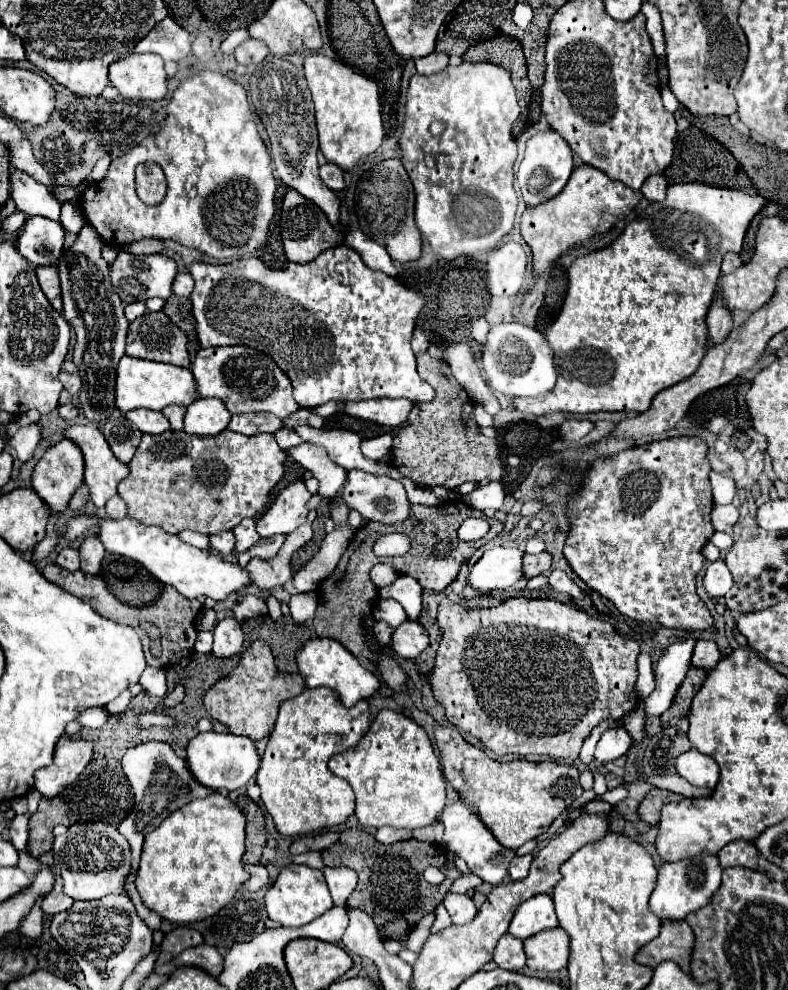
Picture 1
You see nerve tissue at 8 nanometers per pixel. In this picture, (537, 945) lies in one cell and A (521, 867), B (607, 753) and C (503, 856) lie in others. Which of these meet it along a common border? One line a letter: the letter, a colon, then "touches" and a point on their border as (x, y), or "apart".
A: apart
B: apart
C: apart

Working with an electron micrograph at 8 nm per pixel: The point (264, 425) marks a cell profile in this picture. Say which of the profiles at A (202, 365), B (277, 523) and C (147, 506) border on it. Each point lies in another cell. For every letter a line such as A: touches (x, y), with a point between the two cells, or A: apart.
A: touches (261, 411)
B: apart
C: touches (249, 435)

